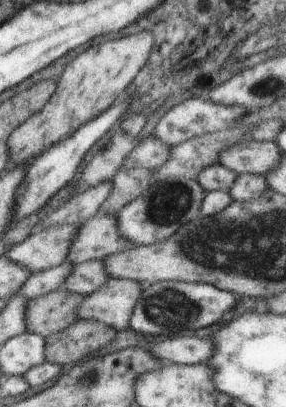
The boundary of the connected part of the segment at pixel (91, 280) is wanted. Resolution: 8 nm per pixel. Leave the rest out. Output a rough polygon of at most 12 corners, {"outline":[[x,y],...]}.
{"outline":[[104,260],[73,265],[62,288],[86,296],[110,279]]}

